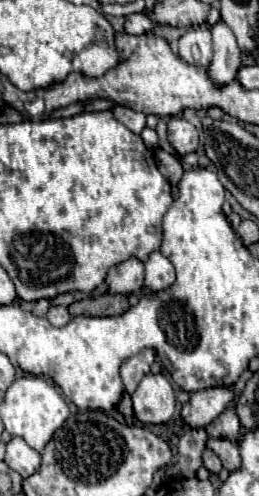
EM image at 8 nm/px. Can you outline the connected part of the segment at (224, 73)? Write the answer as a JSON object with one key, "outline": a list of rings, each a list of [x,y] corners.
{"outline":[[[218,20],[212,26],[212,38],[214,38],[214,60],[210,62],[208,70],[214,84],[222,86],[234,80],[240,68],[240,48],[234,40],[234,32],[228,28],[224,20]]]}

